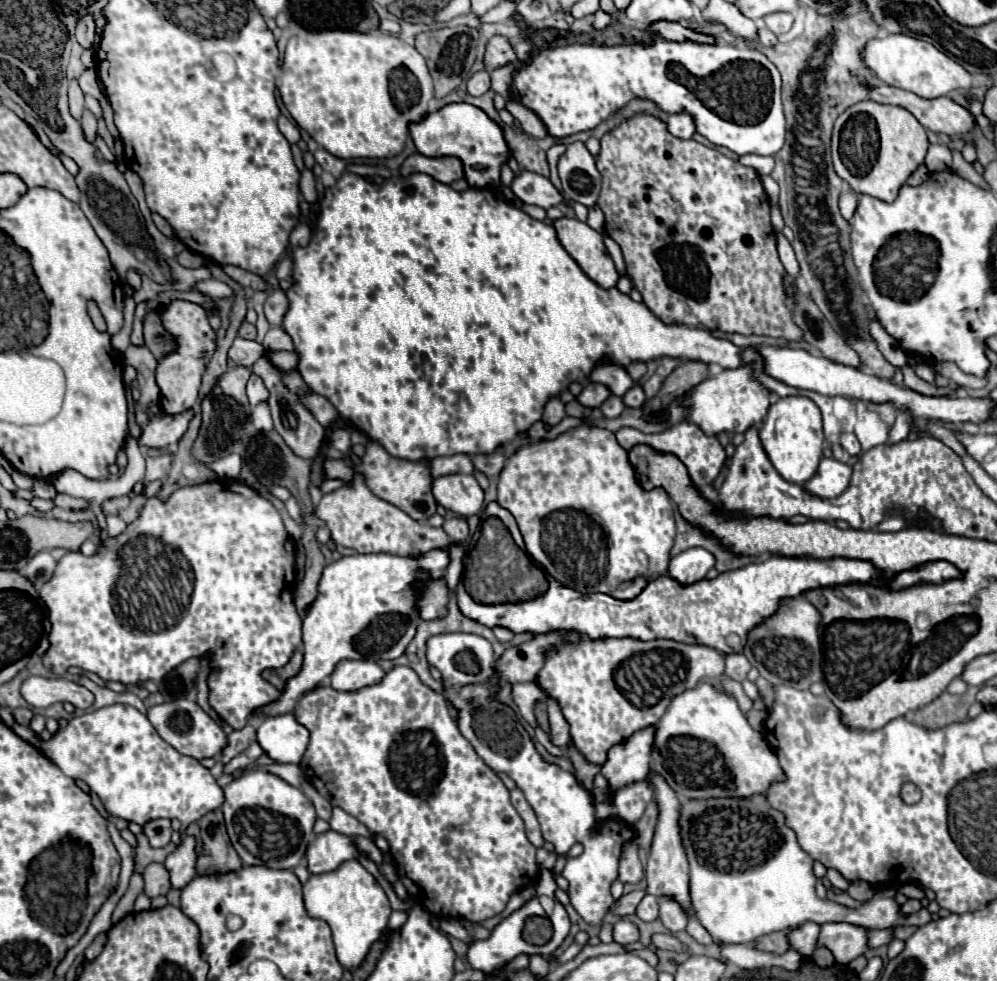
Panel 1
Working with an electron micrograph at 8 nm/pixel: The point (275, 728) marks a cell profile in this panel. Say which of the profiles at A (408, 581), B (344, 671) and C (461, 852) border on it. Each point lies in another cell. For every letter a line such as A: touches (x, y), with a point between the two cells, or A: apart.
A: touches (276, 714)
B: apart
C: touches (307, 730)

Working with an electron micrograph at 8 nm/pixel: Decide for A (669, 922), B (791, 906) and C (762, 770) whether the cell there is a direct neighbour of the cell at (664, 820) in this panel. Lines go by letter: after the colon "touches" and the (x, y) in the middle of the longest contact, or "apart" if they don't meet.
A: touches (677, 904)
B: touches (687, 859)
C: touches (667, 784)

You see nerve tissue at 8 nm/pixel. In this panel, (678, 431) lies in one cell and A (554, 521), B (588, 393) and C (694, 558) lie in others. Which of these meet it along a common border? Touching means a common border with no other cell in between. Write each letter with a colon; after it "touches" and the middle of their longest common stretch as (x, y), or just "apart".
A: touches (619, 443)
B: apart
C: apart

